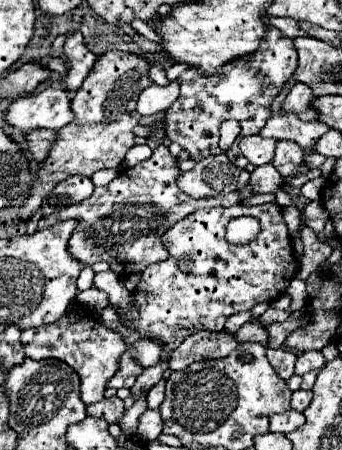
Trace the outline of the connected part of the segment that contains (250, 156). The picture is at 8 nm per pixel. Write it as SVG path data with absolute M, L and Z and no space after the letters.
M250 135L240 141L240 153L256 167L270 163L274 157L274 149L276 149L276 141L264 139L260 135Z

